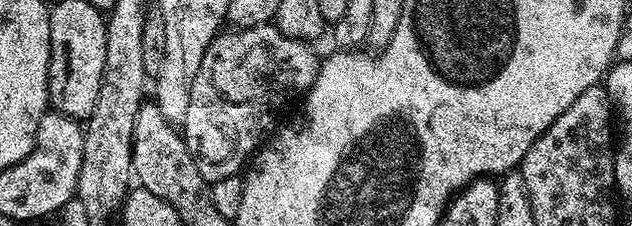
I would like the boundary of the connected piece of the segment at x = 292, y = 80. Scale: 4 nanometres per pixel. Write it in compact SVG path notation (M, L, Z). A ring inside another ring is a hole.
M273 23L253 25L247 29L234 27L229 31L231 33L219 32L204 51L204 59L200 59L200 67L196 70L196 79L192 79L188 111L180 122L181 136L186 138L188 151L207 183L243 172L259 146L275 132L278 116L285 111L286 104L293 97L301 98L312 87L320 64L313 44L284 35Z

